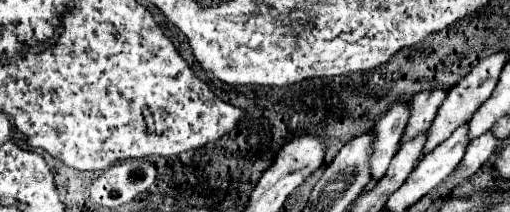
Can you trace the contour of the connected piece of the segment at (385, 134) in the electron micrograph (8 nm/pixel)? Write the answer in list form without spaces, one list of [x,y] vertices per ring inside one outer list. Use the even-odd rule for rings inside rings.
[[[398,102],[386,112],[386,116],[382,116],[376,122],[376,142],[374,142],[374,152],[370,158],[372,178],[380,178],[390,166],[390,160],[396,156],[400,148],[402,128],[406,128],[408,118],[410,118],[408,104]]]

